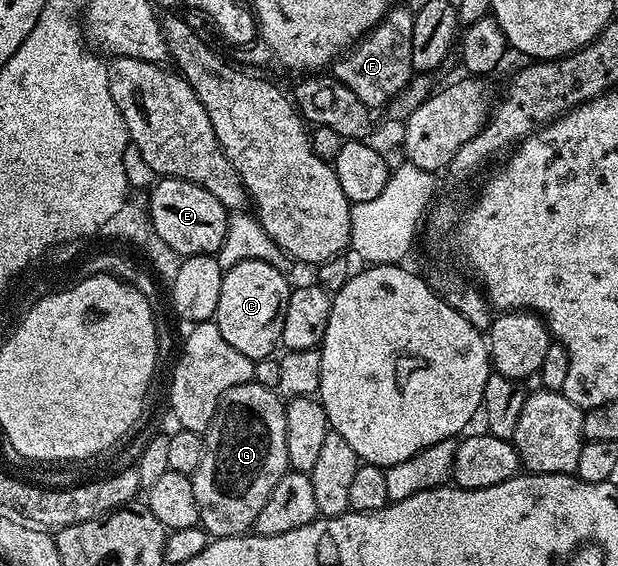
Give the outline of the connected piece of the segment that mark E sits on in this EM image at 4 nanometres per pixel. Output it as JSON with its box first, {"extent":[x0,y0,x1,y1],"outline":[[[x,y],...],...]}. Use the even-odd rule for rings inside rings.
{"extent":[149,177,229,256],"outline":[[[160,177],[156,182],[159,183],[151,190],[149,213],[152,226],[158,236],[161,236],[162,240],[173,248],[173,251],[182,256],[218,255],[221,244],[225,240],[229,213],[221,204],[221,200],[217,200],[217,196],[213,196],[213,192],[205,192],[205,188],[201,188],[189,180]]]}

